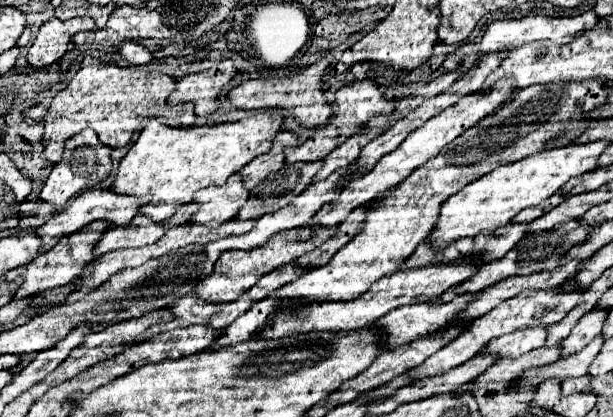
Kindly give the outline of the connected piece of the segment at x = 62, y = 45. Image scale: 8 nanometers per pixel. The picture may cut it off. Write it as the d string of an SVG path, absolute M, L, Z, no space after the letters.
M87 16L71 18L71 20L59 20L59 18L47 20L45 24L41 24L27 52L27 62L33 68L45 68L57 62L67 52L67 44L71 36L87 30L95 30L95 22Z

